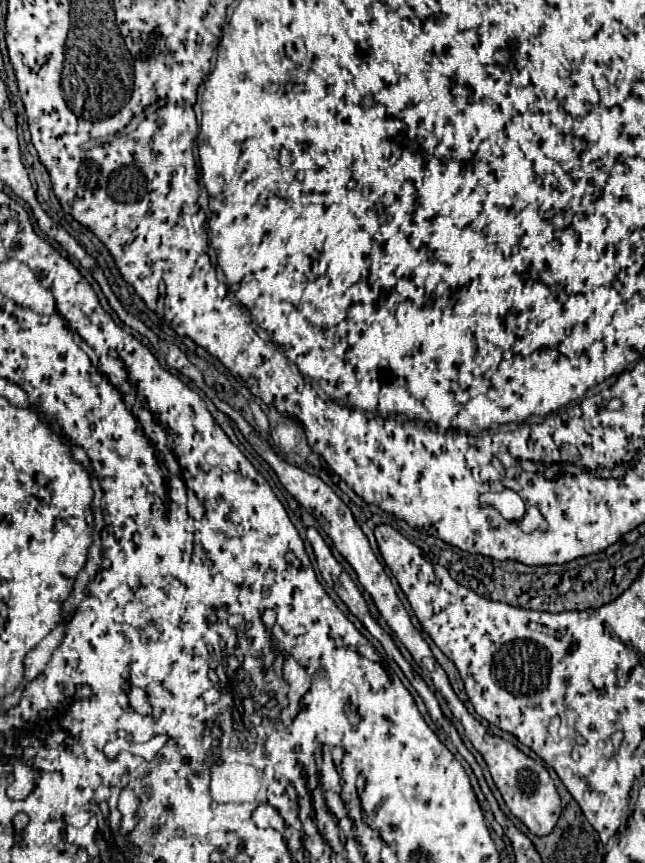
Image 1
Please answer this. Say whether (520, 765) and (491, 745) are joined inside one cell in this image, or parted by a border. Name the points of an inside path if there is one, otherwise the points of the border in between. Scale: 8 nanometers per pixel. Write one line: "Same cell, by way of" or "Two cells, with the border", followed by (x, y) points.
Same cell, by way of (503, 762)

